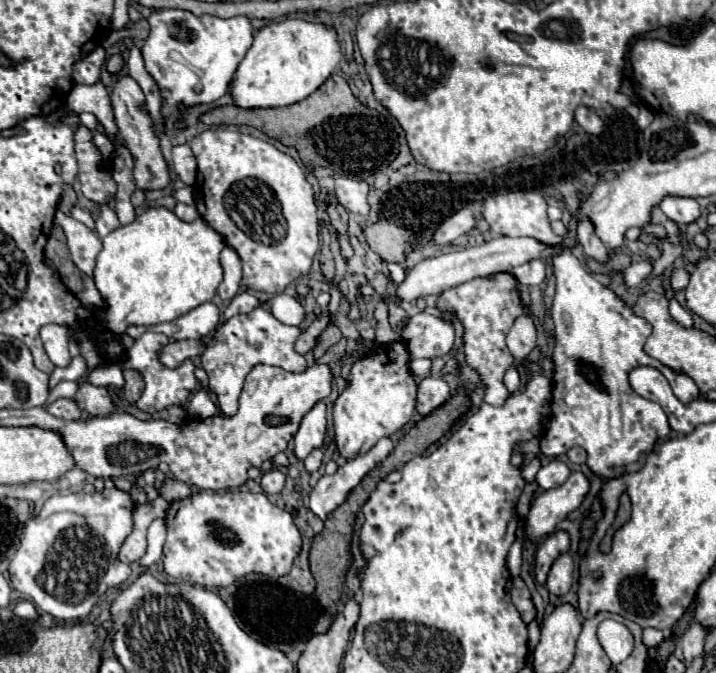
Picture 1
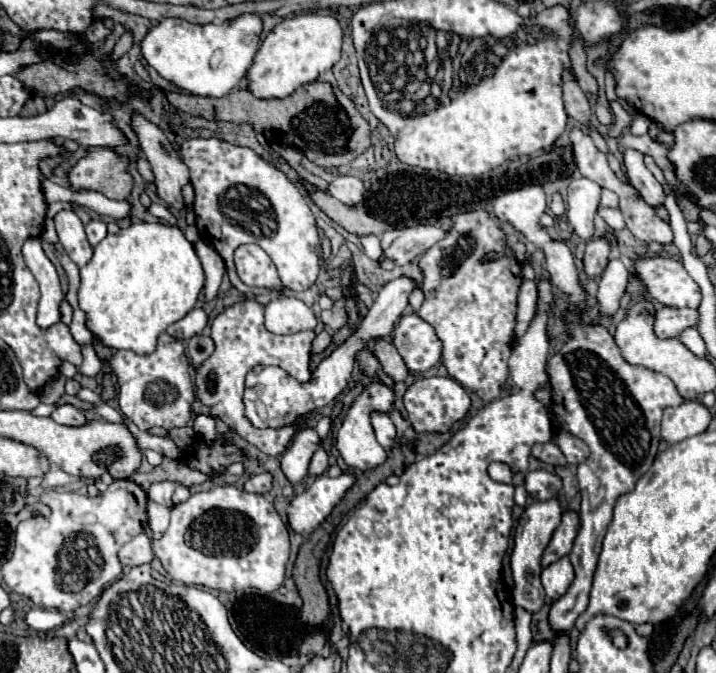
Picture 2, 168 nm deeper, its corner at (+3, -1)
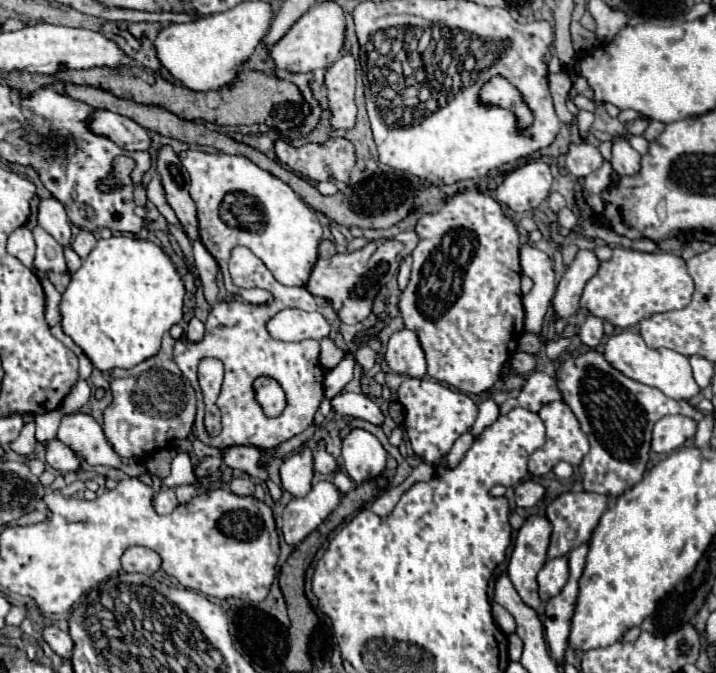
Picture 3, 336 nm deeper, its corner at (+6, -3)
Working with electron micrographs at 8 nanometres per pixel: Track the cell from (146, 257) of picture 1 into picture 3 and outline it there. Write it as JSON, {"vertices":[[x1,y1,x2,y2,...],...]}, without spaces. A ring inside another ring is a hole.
{"vertices":[[112,236,108,240,98,240,96,248,82,262,80,270,72,274,72,282,62,294,60,302,62,328,98,370,132,368,146,358,152,358,160,350,164,332,182,320,184,296,184,278,172,258,158,244,138,236]]}

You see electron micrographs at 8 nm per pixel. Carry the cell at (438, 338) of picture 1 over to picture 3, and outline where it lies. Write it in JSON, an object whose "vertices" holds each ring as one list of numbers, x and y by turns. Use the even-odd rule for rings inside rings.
{"vertices":[[408,328,394,332,386,346,386,362,396,374,424,378,426,360,424,360,424,350,418,342,418,334,414,334,414,330]]}

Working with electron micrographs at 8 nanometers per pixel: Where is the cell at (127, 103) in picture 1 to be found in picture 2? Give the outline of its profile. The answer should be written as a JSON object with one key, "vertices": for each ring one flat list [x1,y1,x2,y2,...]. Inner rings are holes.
{"vertices":[[141,114,133,116,133,128,139,136,141,150,153,168,159,198,163,198,175,210,191,208,191,204,183,202,181,194,181,188,189,182,189,168,183,164,169,138]]}

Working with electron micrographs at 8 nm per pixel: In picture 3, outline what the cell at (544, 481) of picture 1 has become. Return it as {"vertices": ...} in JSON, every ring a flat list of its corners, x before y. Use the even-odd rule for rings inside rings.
{"vertices":[[524,480,522,484,518,484,516,488,516,504,520,508,532,508,536,506,542,498,544,498,544,486,538,480]]}

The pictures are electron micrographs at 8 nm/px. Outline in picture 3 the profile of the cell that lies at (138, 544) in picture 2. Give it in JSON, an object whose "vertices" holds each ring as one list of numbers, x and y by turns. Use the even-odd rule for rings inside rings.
{"vertices":[[132,546,122,554,122,568,126,572,142,572,152,576,160,568,160,556,154,550,142,548,142,546]]}

